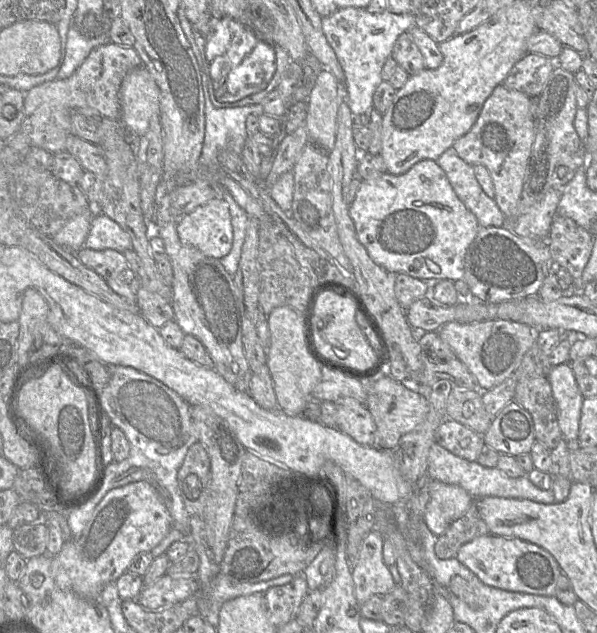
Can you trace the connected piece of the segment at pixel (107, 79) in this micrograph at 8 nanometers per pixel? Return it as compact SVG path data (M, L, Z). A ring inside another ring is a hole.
M111 42L96 47L70 77L43 83L24 94L24 116L18 132L26 138L29 146L55 155L66 150L66 139L70 135L69 113L72 109L92 108L105 118L121 121L121 84L126 75L140 65L141 59L133 47Z

